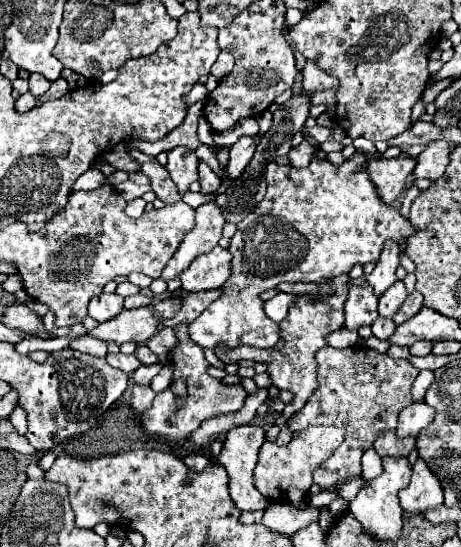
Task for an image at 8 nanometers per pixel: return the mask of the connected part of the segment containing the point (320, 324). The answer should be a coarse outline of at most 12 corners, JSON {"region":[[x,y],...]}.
{"region":[[348,275],[302,295],[280,321],[284,347],[218,359],[268,363],[272,385],[294,393],[289,420],[318,387],[316,351],[344,327]]}

